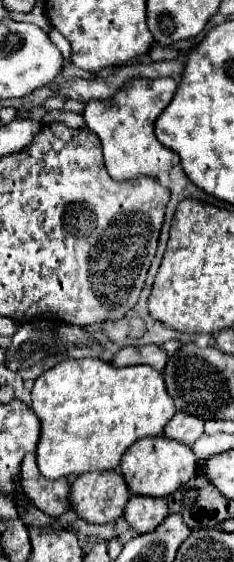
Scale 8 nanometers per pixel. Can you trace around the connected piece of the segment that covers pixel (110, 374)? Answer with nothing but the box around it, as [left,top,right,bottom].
[31,358,175,480]

